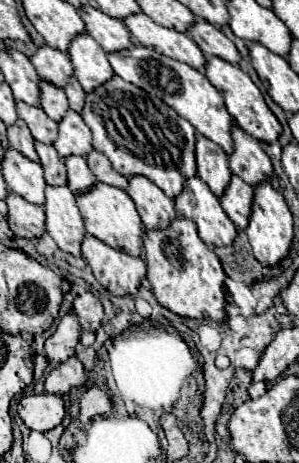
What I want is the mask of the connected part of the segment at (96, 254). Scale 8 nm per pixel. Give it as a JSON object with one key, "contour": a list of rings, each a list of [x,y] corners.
{"contour":[[[86,233],[82,241],[82,257],[92,267],[98,283],[114,295],[134,295],[140,281],[146,277],[146,263],[142,257],[132,257],[126,251],[114,249],[90,233]]]}

